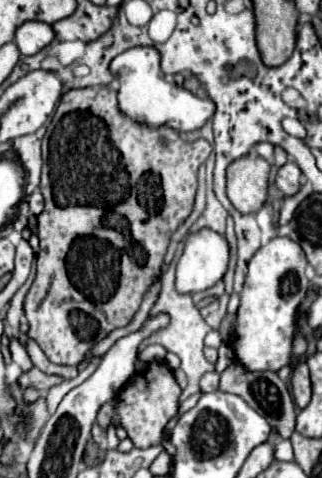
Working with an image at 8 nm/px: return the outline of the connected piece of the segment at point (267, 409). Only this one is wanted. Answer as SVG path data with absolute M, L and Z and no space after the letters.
M235 362L227 366L227 370L223 370L219 390L241 396L251 408L255 408L255 412L259 412L271 424L273 432L277 432L281 438L289 438L295 432L295 404L291 392L287 390L287 384L279 380L275 372L247 372L241 364Z

